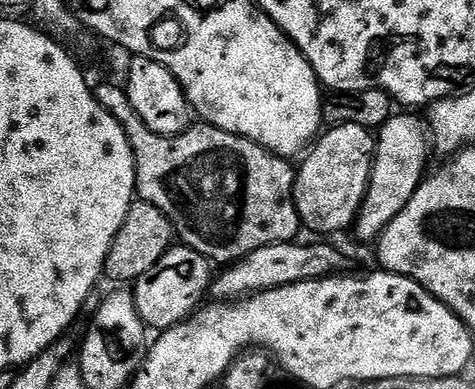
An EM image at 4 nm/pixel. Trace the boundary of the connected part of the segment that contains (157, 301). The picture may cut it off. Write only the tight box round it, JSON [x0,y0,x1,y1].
[134,246,214,330]

